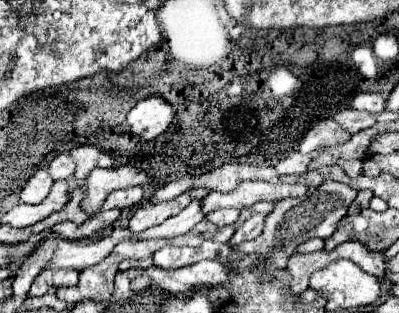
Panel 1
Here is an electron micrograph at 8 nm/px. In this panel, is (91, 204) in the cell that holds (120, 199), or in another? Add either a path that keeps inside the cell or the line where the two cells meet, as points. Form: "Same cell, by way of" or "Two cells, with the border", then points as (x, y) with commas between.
Two cells, with the border (102, 210), (102, 206), (105, 204), (106, 198), (113, 191), (125, 190), (136, 186), (142, 186)

